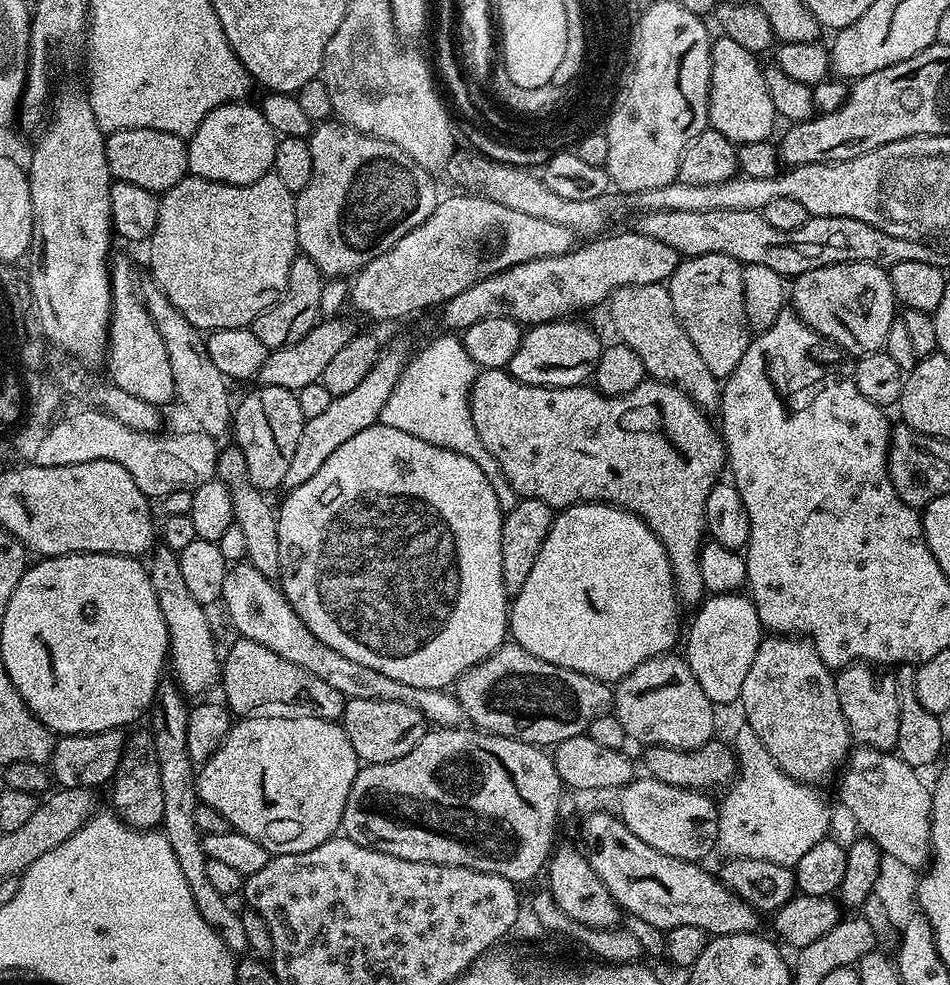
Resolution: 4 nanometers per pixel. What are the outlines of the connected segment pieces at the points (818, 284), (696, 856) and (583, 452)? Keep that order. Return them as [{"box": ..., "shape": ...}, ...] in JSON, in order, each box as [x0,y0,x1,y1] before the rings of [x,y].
[{"box":[790,264,898,358],"shape":[[[827,264],[803,272],[791,281],[790,304],[825,341],[833,340],[856,358],[881,351],[886,333],[898,318],[896,295],[887,271],[873,264]]]},{"box":[618,778,718,862],"shape":[[[636,778],[633,779],[632,783],[625,784],[619,793],[621,796],[618,815],[626,827],[634,834],[638,834],[638,838],[642,838],[642,842],[646,842],[646,846],[654,846],[654,850],[658,850],[662,854],[670,854],[670,858],[693,862],[703,861],[703,856],[716,848],[716,835],[718,834],[717,801],[712,801],[711,795],[693,792],[691,788],[670,786],[651,778],[640,779]]]},{"box":[468,368,726,606],"shape":[[[486,368],[477,371],[476,380],[472,383],[472,397],[468,401],[470,402],[470,414],[474,418],[474,430],[478,430],[478,438],[482,438],[482,446],[486,446],[486,450],[490,450],[490,454],[498,462],[502,474],[514,486],[517,497],[541,500],[546,502],[553,510],[569,508],[572,504],[607,502],[624,509],[625,512],[632,512],[662,542],[662,546],[670,558],[670,566],[676,583],[676,594],[681,605],[693,604],[693,606],[696,606],[705,599],[706,593],[702,582],[702,570],[700,569],[700,549],[706,543],[706,529],[704,526],[706,498],[710,498],[710,490],[721,479],[720,471],[725,471],[726,453],[721,433],[717,431],[714,424],[711,424],[704,417],[707,416],[705,409],[699,408],[681,388],[675,388],[673,384],[666,384],[662,380],[648,378],[624,396],[606,396],[592,386],[578,388],[539,388],[538,386],[530,386],[518,382],[503,368]]]}]

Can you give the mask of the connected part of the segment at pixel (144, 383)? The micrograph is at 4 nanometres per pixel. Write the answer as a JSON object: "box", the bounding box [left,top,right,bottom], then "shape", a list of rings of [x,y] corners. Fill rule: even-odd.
{"box":[106,255,176,406],"shape":[[[113,255],[110,260],[112,281],[112,313],[108,323],[108,347],[106,365],[111,383],[116,384],[126,394],[142,398],[157,406],[173,403],[176,395],[174,374],[170,374],[170,358],[166,354],[166,342],[158,334],[158,326],[144,308],[141,293],[136,292],[136,272],[124,256]]]}

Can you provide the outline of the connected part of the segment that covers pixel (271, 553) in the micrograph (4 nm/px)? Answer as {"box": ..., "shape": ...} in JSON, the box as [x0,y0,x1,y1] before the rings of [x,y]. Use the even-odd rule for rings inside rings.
{"box":[215,446,280,582],"shape":[[[235,446],[221,447],[217,454],[217,466],[215,479],[221,480],[230,492],[232,503],[232,518],[242,530],[246,541],[247,563],[254,565],[258,574],[262,574],[267,580],[276,582],[280,578],[280,555],[278,554],[278,512],[268,501],[269,497],[254,482],[250,482],[250,470],[246,470],[246,454]]]}

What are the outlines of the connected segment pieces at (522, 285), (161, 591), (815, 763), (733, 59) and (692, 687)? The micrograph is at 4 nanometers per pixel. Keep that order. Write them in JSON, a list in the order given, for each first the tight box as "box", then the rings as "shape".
[{"box":[442,230,680,330],"shape":[[[635,230],[621,236],[612,235],[601,234],[589,239],[585,248],[576,246],[566,254],[534,258],[477,280],[462,290],[462,294],[444,301],[442,311],[448,327],[445,329],[463,330],[491,316],[505,316],[521,326],[568,318],[580,314],[576,312],[583,308],[592,308],[603,300],[605,303],[617,288],[664,284],[680,265],[680,253],[666,246],[666,242],[658,242]]]},{"box":[146,546,222,698],"shape":[[[156,546],[151,549],[150,555],[146,560],[148,569],[148,577],[150,578],[150,586],[154,586],[154,594],[158,598],[158,606],[162,610],[162,618],[168,627],[168,651],[170,653],[170,672],[174,677],[175,683],[178,685],[185,697],[193,698],[199,692],[204,692],[212,683],[217,683],[218,677],[222,672],[222,656],[212,645],[212,624],[208,621],[205,605],[196,601],[194,594],[190,594],[190,589],[186,586],[186,581],[182,578],[182,570],[180,569],[180,558],[177,553],[171,552],[170,549],[163,546]]]},{"box":[739,634,850,786],"shape":[[[768,634],[761,639],[754,660],[742,684],[739,701],[745,706],[747,723],[762,738],[762,746],[770,750],[770,758],[790,778],[809,786],[821,786],[843,769],[850,755],[848,723],[838,706],[838,690],[833,669],[824,665],[807,639],[791,634]]]},{"box":[708,34,778,146],"shape":[[[722,34],[712,41],[712,77],[708,87],[708,122],[718,134],[739,146],[762,142],[771,137],[772,127],[778,124],[770,90],[766,90],[764,68],[750,50],[738,46]]]},{"box":[614,655,714,752],"shape":[[[676,655],[651,656],[615,685],[614,715],[622,722],[629,741],[689,752],[713,739],[714,703],[698,684],[685,657]]]}]

